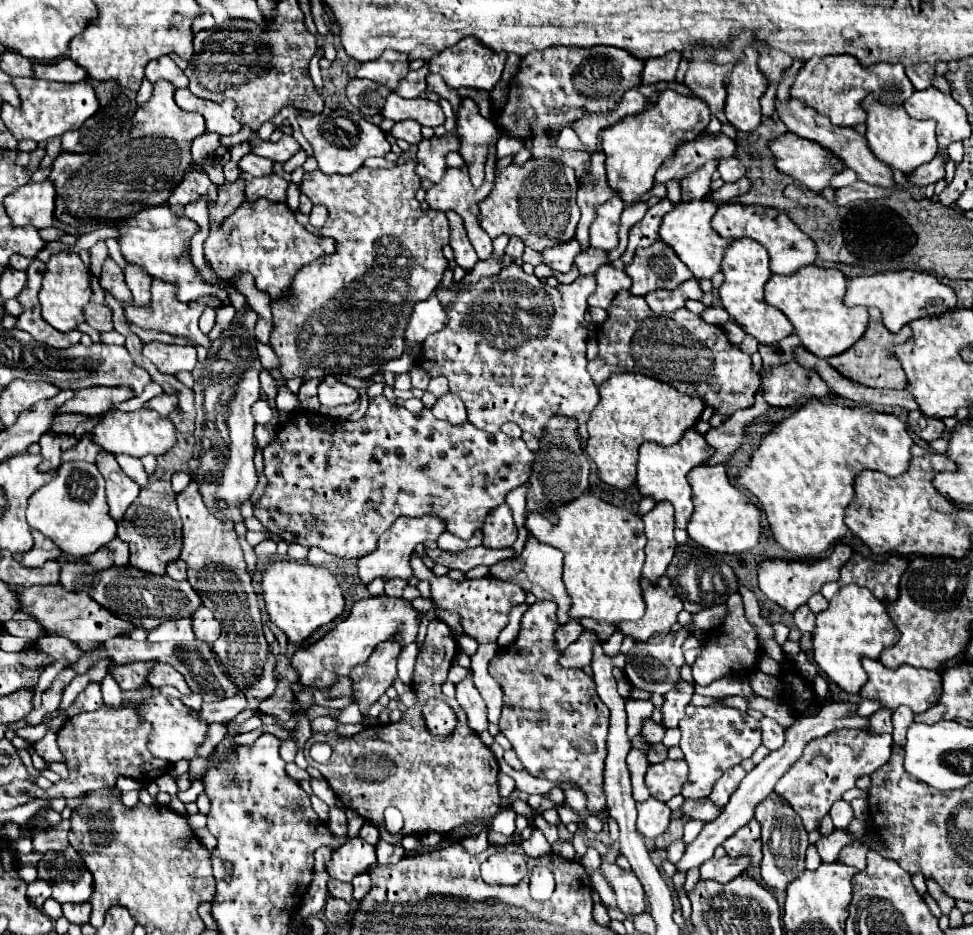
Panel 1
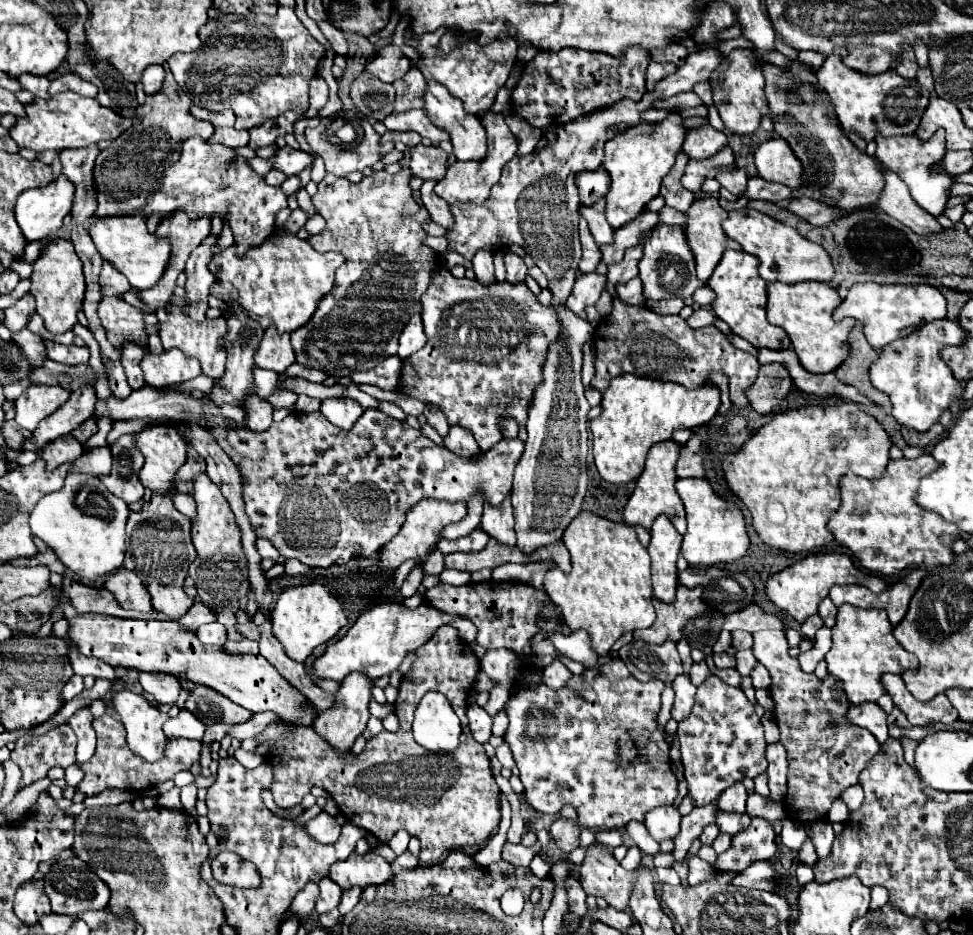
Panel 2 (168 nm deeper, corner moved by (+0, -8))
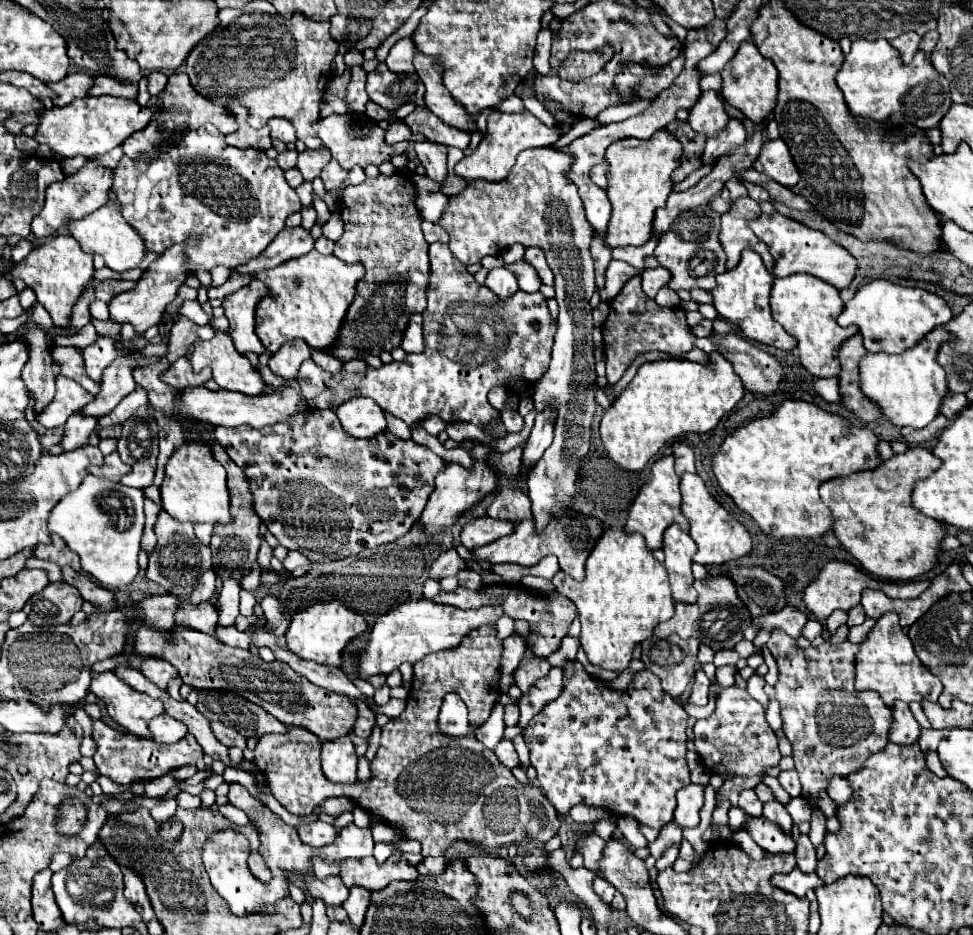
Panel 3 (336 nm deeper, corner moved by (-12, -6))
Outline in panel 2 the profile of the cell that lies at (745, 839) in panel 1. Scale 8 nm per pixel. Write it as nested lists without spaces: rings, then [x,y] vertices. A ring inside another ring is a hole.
[[[753,818],[745,834],[737,834],[731,840],[731,848],[719,854],[717,870],[745,870],[757,860],[769,860],[777,852],[777,834],[773,826],[763,818]]]

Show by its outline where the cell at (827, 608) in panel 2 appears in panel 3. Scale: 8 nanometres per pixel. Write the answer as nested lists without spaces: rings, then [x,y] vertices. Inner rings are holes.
[[[857,604],[857,606],[853,606],[849,612],[849,620],[847,620],[847,626],[851,628],[851,626],[857,626],[857,624],[863,624],[865,622],[865,610],[861,608],[861,604]]]

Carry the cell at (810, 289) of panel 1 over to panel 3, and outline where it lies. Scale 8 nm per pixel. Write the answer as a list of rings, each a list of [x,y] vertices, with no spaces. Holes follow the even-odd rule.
[[[793,274],[787,278],[775,278],[771,290],[771,312],[773,318],[793,336],[797,338],[797,350],[801,364],[819,378],[837,376],[841,364],[837,360],[837,352],[841,344],[853,336],[859,328],[849,326],[841,328],[837,324],[837,316],[843,312],[845,302],[839,296],[839,290],[831,284],[813,278],[809,274]]]

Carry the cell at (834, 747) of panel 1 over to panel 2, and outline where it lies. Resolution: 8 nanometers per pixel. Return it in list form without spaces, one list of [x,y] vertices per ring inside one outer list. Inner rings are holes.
[[[759,630],[753,634],[753,656],[769,670],[771,674],[771,686],[769,694],[775,702],[773,718],[777,722],[780,731],[780,742],[787,750],[789,760],[789,772],[787,772],[787,796],[785,796],[785,810],[791,818],[809,824],[823,820],[825,814],[831,808],[831,802],[839,798],[839,794],[857,784],[857,778],[861,770],[867,766],[867,762],[879,752],[881,744],[869,734],[869,730],[853,726],[845,720],[849,710],[849,700],[843,692],[841,680],[827,674],[825,678],[817,678],[815,674],[807,674],[801,670],[799,662],[787,654],[787,640],[783,630]]]

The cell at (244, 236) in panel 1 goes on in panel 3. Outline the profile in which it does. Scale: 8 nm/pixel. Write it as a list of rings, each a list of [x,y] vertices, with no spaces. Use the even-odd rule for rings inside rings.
[[[311,250],[301,258],[293,258],[279,264],[277,268],[261,270],[255,274],[239,274],[233,270],[221,290],[215,290],[215,296],[223,298],[225,294],[237,290],[241,282],[249,282],[251,278],[263,280],[269,296],[265,296],[257,306],[255,332],[265,348],[269,352],[277,352],[285,342],[303,338],[309,346],[325,350],[337,340],[337,330],[343,322],[347,306],[355,296],[355,282],[363,276],[365,268],[361,264],[345,264],[335,256],[323,256],[317,250]]]

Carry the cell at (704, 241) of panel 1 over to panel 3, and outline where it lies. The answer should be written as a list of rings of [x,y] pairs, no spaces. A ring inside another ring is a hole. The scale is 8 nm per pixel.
[[[749,196],[733,200],[729,212],[721,214],[719,240],[721,240],[721,246],[727,254],[727,270],[733,270],[737,266],[741,250],[745,250],[745,248],[755,250],[763,258],[763,262],[767,264],[769,272],[773,270],[773,258],[769,254],[767,244],[757,240],[757,236],[747,228],[747,220],[757,218],[759,214],[761,214],[759,204]]]

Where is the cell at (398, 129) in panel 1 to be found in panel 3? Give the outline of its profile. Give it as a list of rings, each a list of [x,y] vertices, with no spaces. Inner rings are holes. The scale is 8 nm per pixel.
[[[403,120],[399,122],[391,122],[389,124],[389,130],[387,130],[387,136],[385,136],[387,144],[395,144],[395,142],[401,142],[401,140],[415,140],[415,142],[423,142],[425,138],[423,136],[413,136],[407,128],[407,124]]]

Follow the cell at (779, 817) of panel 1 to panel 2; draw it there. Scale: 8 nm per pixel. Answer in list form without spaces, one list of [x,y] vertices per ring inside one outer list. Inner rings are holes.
[[[751,794],[751,796],[747,798],[747,814],[749,814],[751,818],[761,816],[761,818],[769,820],[771,824],[775,824],[775,822],[785,822],[785,820],[787,820],[785,808],[783,808],[781,804],[773,802],[773,800],[769,800],[769,798],[763,798],[763,796],[759,796],[759,794]]]

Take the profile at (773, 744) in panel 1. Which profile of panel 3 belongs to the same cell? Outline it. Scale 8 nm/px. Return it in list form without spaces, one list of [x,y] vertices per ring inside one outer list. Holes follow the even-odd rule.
[[[781,770],[779,782],[789,792],[789,796],[801,796],[801,784],[795,770]]]

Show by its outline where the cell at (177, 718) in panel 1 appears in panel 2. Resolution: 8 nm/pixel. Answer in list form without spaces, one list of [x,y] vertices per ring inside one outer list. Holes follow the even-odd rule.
[[[127,688],[113,692],[111,706],[119,714],[127,730],[129,748],[149,762],[161,758],[167,742],[167,736],[163,734],[161,726],[169,716],[149,706],[149,702],[141,694],[135,694]]]

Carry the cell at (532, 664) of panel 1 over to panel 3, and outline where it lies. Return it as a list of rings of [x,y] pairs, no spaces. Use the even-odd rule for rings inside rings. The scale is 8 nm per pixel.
[[[578,662],[564,666],[563,672],[565,688],[559,698],[533,716],[523,734],[543,794],[555,806],[557,814],[567,814],[575,804],[587,804],[607,808],[619,816],[631,816],[639,824],[659,830],[673,820],[677,790],[689,784],[685,762],[687,712],[661,690],[661,680],[649,670],[635,672],[633,682],[625,690],[607,688],[601,680],[587,674]]]

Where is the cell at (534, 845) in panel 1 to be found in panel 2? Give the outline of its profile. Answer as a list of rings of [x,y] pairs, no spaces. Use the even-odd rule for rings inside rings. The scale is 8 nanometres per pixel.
[[[535,856],[533,860],[531,860],[531,866],[529,866],[529,870],[537,876],[537,878],[551,878],[551,866],[549,864],[545,864],[539,856]]]

